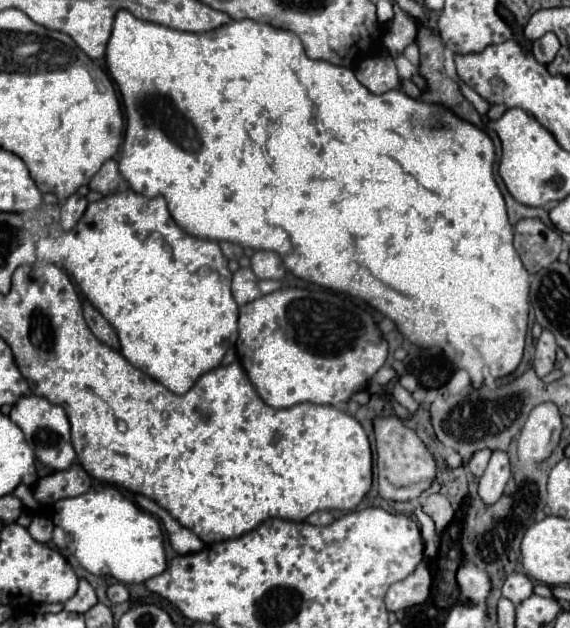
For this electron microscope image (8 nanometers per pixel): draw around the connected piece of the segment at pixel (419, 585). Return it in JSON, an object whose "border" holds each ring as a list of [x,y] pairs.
{"border":[[[422,561],[406,579],[394,583],[386,593],[388,611],[400,611],[414,605],[420,605],[428,599],[430,593],[430,571],[426,561]]]}

